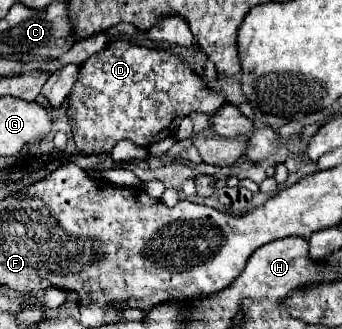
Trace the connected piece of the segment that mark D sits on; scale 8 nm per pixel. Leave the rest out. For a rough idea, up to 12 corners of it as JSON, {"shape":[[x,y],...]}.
{"shape":[[112,40],[80,66],[67,118],[82,154],[150,146],[216,112],[188,64]]}

